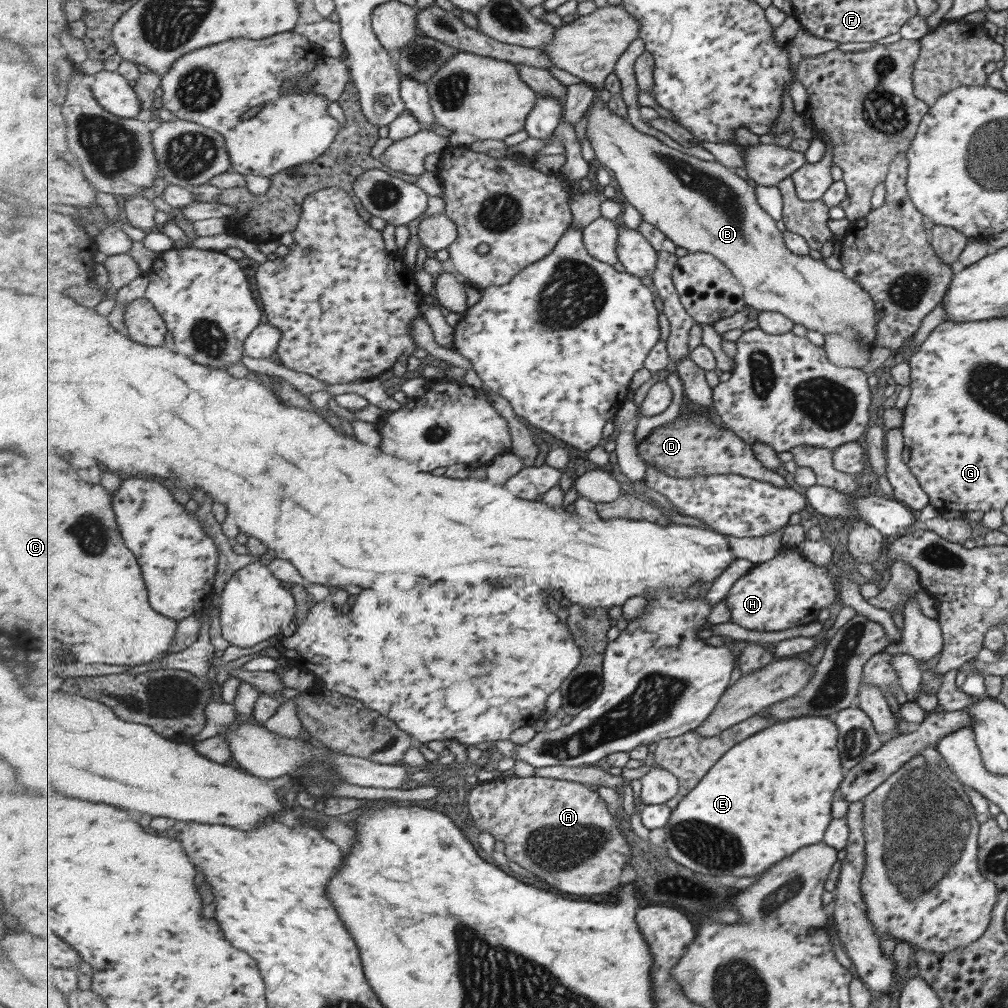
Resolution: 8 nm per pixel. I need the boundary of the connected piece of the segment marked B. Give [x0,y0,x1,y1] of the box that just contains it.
[586,101,876,344]

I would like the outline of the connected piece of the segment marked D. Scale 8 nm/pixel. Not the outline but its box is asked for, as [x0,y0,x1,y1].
[638,411,790,488]

